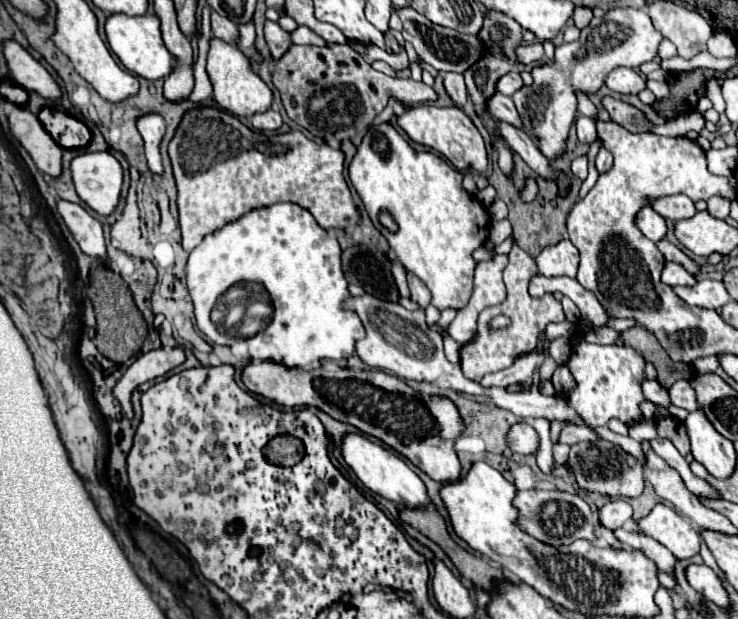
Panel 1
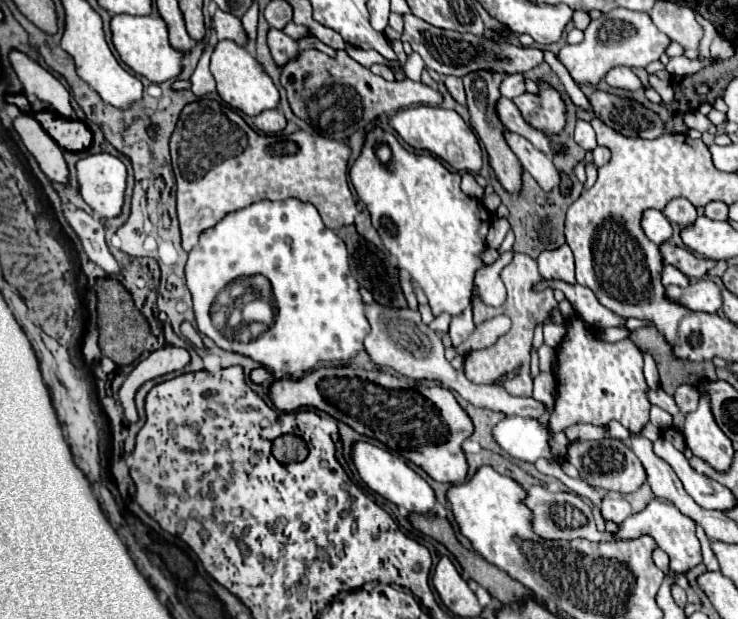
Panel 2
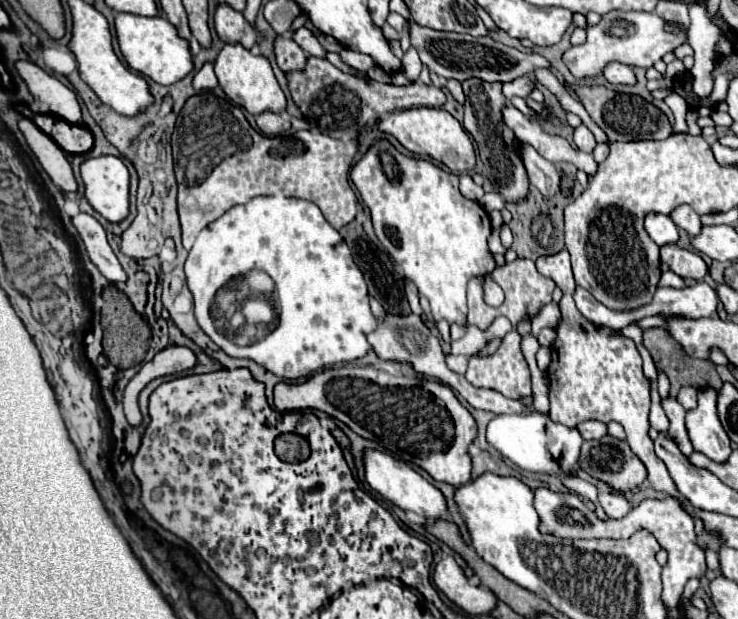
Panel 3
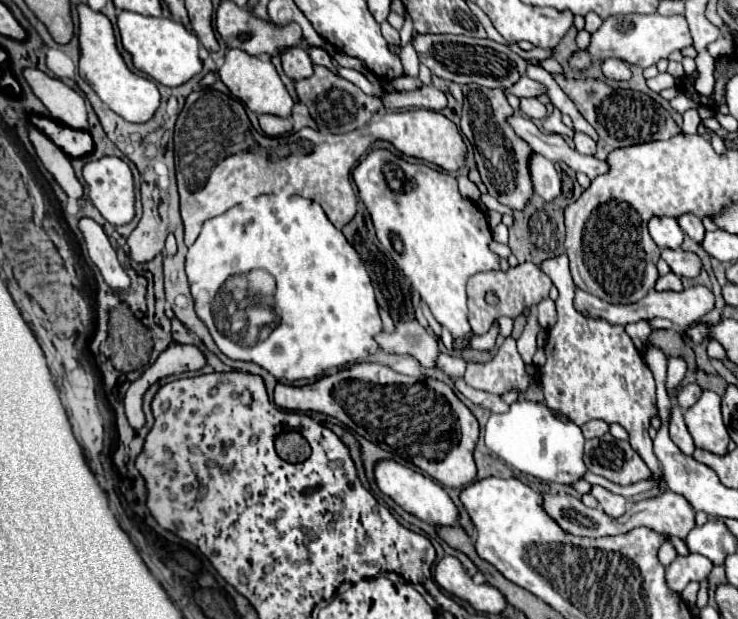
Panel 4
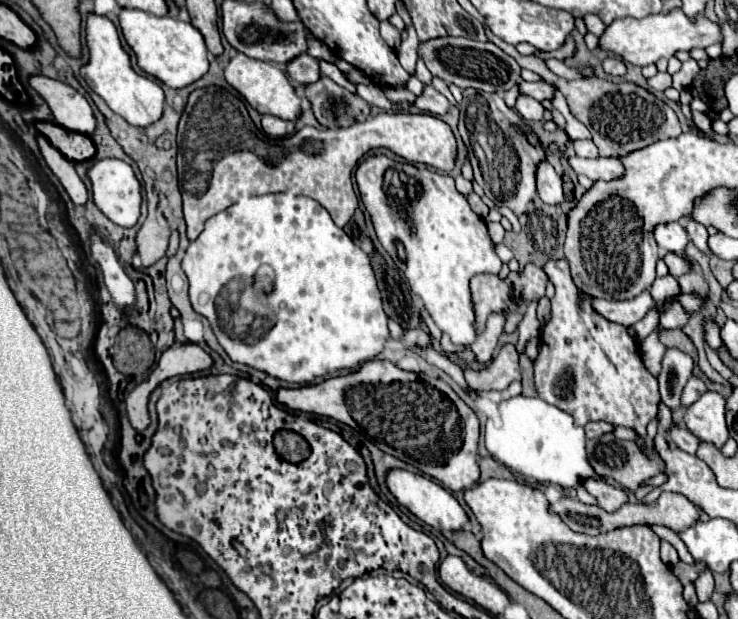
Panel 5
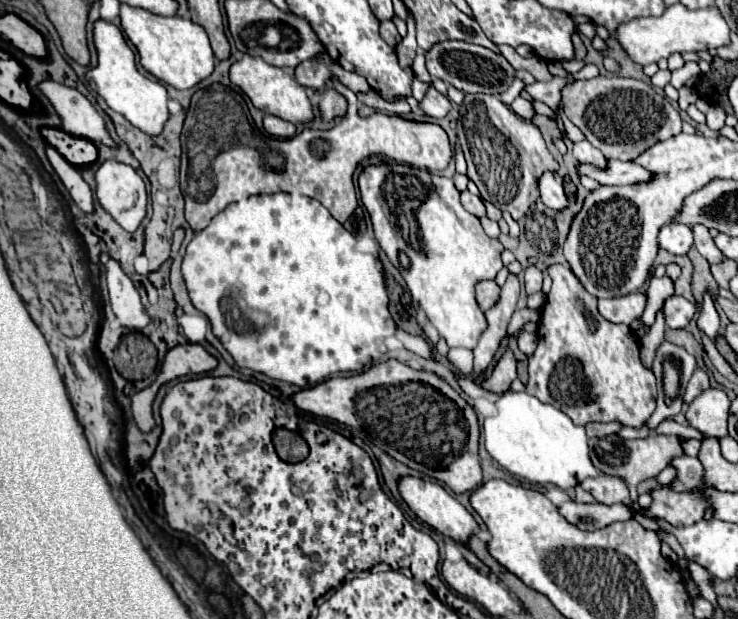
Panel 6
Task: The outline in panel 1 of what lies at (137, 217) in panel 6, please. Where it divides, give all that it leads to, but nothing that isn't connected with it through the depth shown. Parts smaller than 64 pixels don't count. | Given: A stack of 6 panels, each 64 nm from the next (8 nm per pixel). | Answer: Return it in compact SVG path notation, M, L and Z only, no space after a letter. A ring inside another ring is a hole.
M86 152L72 160L72 180L78 196L100 216L116 210L122 190L122 166L110 152Z

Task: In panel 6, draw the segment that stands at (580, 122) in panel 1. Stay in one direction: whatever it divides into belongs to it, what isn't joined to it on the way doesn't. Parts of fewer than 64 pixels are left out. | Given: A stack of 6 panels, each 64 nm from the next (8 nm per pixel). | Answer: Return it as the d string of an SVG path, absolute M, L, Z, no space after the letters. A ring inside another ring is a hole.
M588 140L574 144L574 158L580 164L590 164L590 166L596 166L600 170L606 170L606 166L608 166L608 160L602 156L602 152L592 148L592 144L588 144Z

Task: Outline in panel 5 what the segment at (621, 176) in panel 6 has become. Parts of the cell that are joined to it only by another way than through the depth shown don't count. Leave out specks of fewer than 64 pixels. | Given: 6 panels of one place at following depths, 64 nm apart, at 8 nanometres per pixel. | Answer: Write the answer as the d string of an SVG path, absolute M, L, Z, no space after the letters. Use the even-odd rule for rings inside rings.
M570 158L570 166L576 174L586 174L590 180L618 180L624 176L624 166L616 158L596 158L596 160L584 160L584 158Z

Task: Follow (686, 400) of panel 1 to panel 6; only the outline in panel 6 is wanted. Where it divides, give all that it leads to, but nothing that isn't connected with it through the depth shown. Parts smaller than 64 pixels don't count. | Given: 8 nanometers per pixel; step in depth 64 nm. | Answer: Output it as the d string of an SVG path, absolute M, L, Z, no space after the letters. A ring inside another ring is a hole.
M696 368L690 382L688 382L688 388L686 388L686 394L684 394L684 402L692 402L700 392L704 392L706 388L710 386L710 376L706 370L702 368Z

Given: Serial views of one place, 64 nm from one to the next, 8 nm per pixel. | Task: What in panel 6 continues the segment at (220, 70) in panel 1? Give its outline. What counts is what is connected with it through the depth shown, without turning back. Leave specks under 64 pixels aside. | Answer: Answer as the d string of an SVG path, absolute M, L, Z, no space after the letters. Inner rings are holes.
M244 56L240 62L232 64L230 68L230 80L242 88L252 104L262 110L264 114L272 114L272 116L278 116L282 120L288 120L292 124L304 124L304 122L312 122L316 116L314 116L314 108L308 100L308 94L306 94L306 88L300 86L296 82L296 78L292 74L288 74L286 70L278 68L278 66L272 66L268 62L264 62L262 58L254 58L254 56Z

